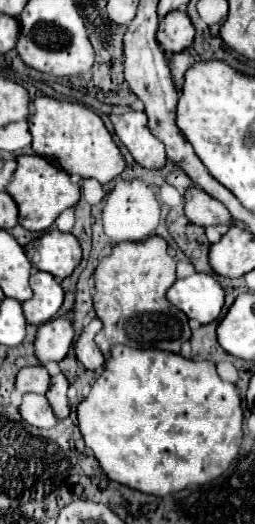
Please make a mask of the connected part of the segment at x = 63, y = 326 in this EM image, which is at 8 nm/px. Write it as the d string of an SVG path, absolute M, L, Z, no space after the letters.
M73 312L59 316L55 320L45 322L39 330L37 330L37 338L35 338L35 356L39 358L41 364L53 360L53 362L61 362L75 338L75 328L73 328Z

